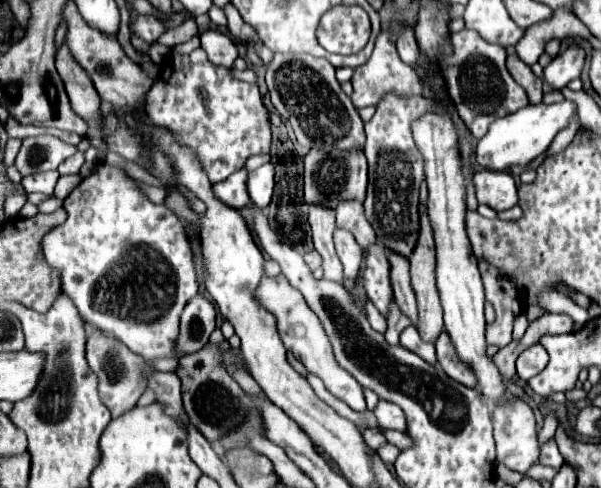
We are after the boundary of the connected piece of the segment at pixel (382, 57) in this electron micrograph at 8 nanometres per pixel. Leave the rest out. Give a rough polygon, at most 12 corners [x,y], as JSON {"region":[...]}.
{"region":[[388,33],[356,67],[352,103],[376,105],[388,91],[420,95],[422,79],[402,63]]}

